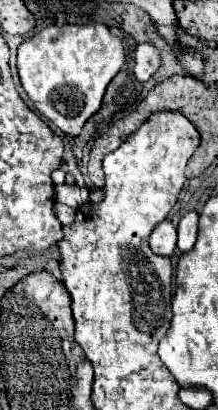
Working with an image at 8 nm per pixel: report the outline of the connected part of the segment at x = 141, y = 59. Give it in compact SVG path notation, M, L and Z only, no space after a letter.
M140 43L136 47L136 65L134 65L134 75L138 77L138 81L148 81L156 75L156 71L160 69L162 65L162 59L160 59L160 51L150 45L150 43Z

